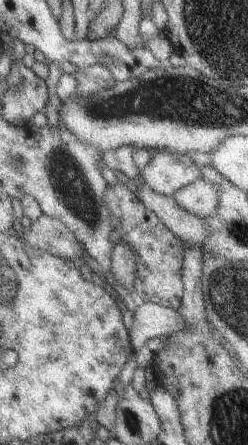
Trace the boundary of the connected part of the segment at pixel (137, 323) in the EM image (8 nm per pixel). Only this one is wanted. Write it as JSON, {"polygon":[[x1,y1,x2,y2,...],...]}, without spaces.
{"polygon":[[143,302,133,312,133,322,129,326,132,350,146,344,149,338,171,336,183,330,183,320,177,310,155,303]]}

